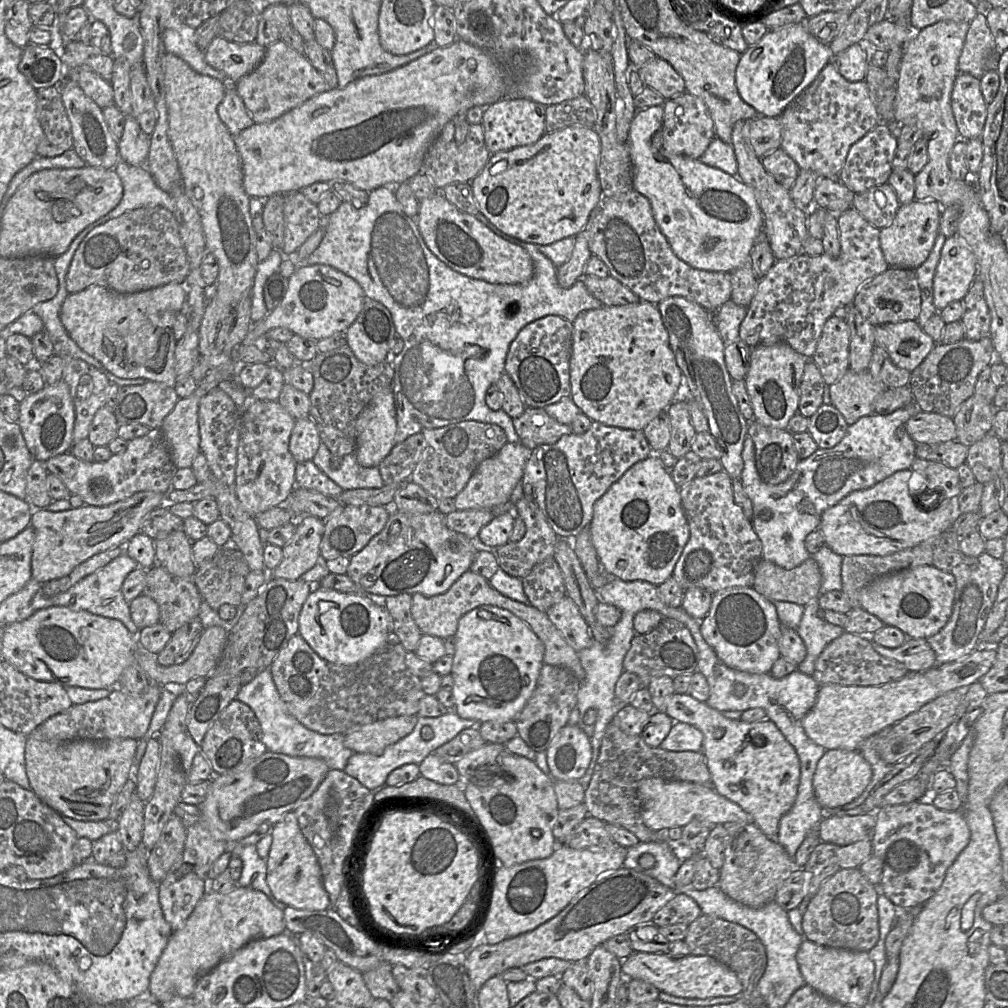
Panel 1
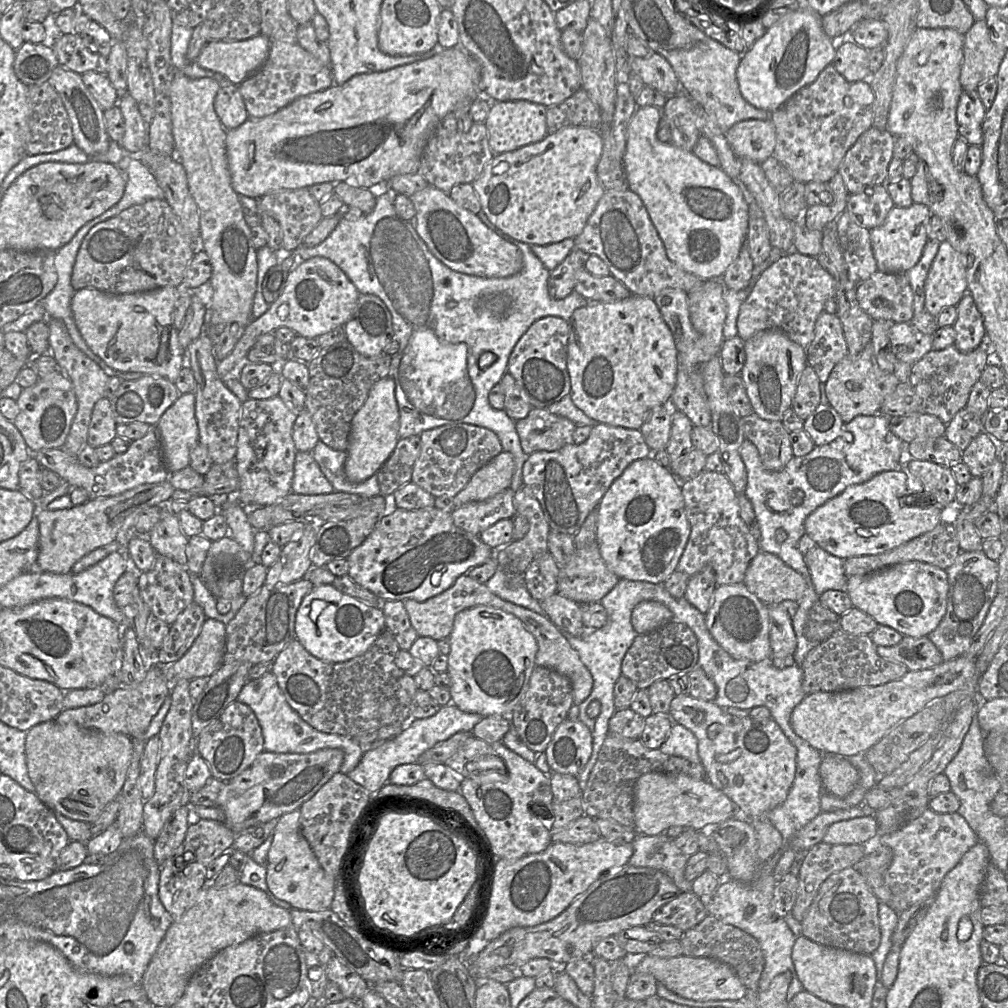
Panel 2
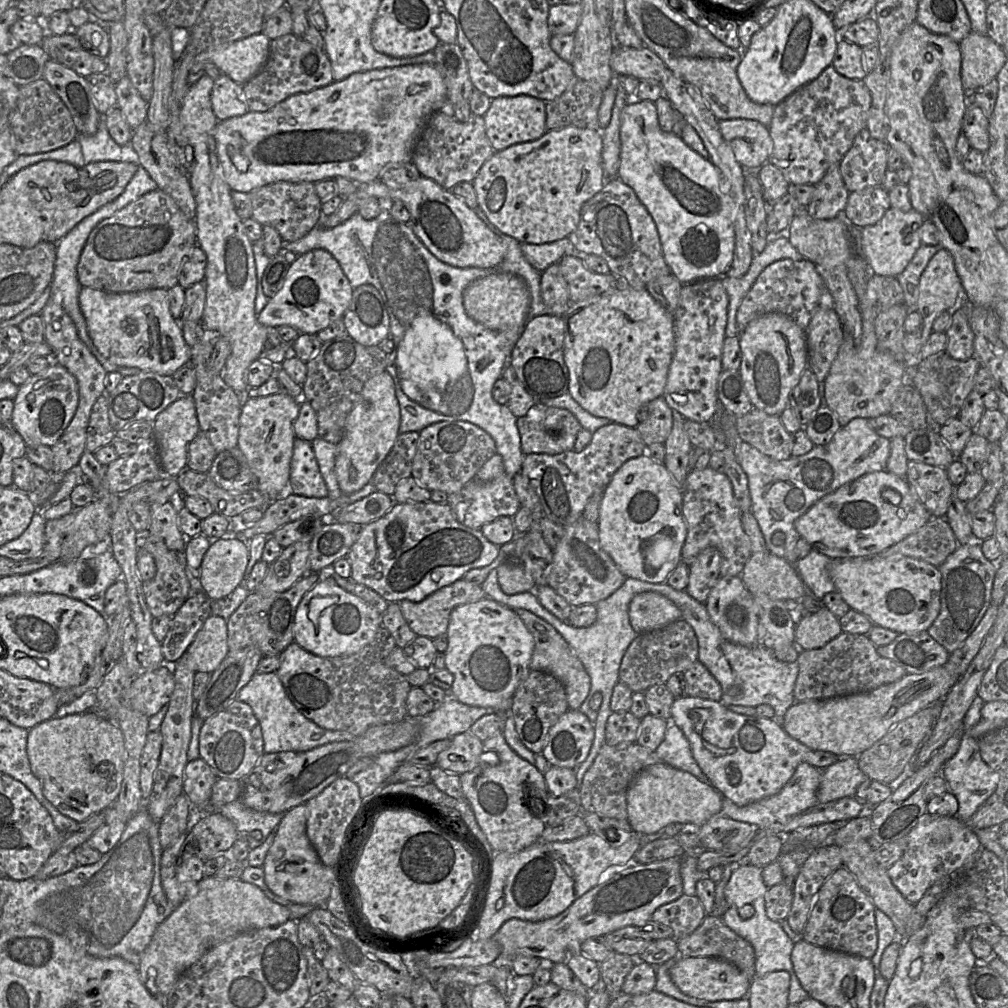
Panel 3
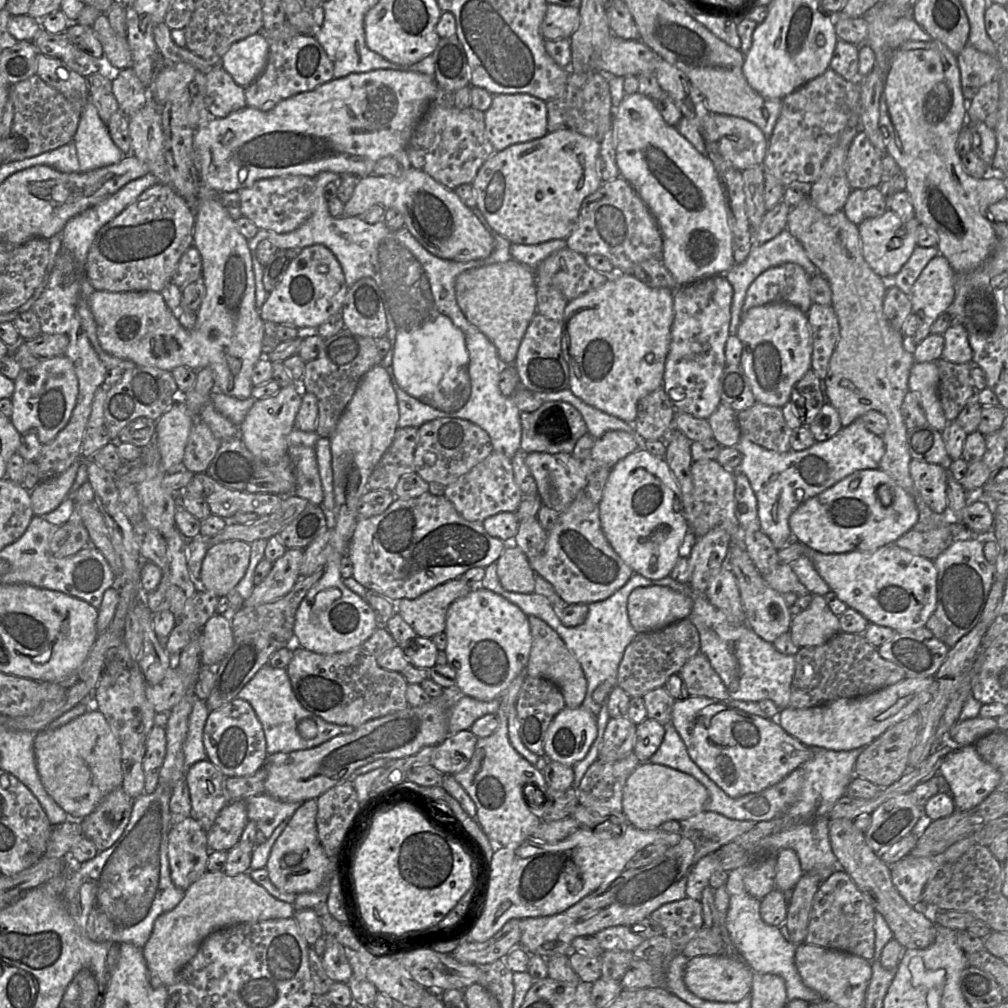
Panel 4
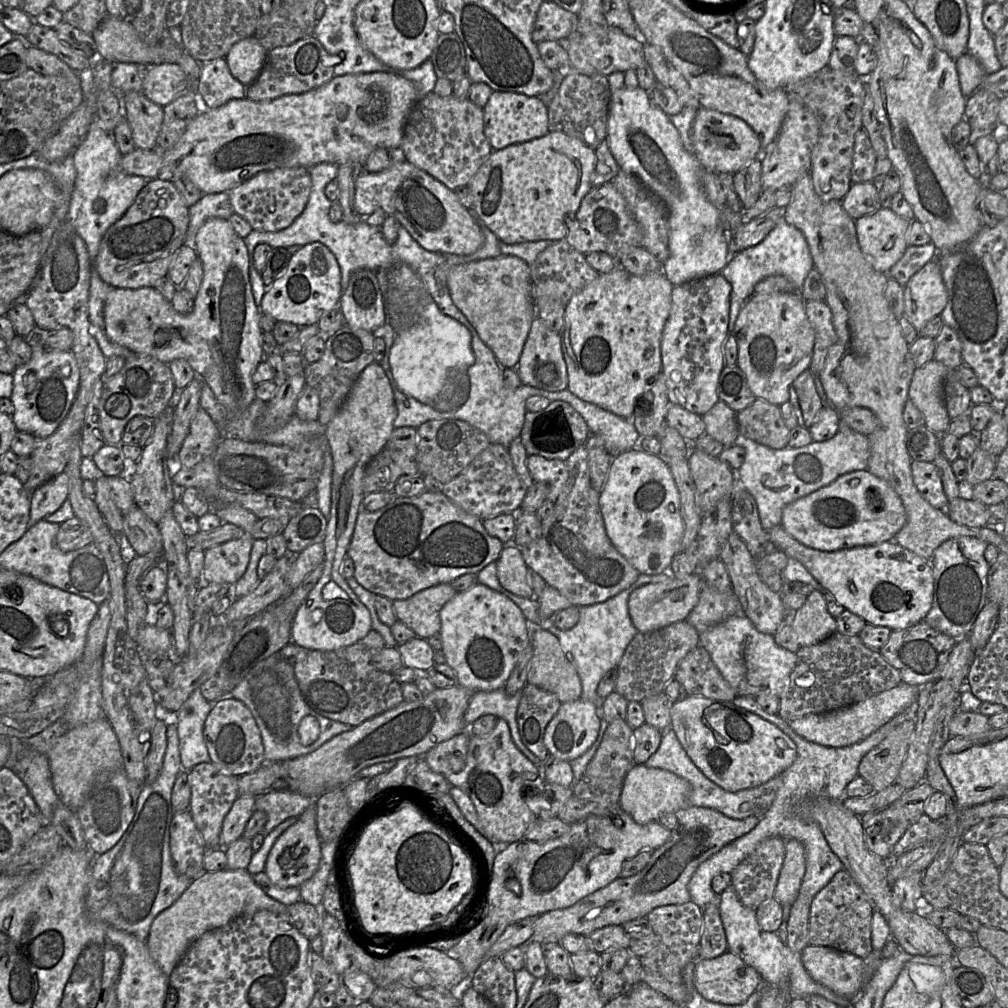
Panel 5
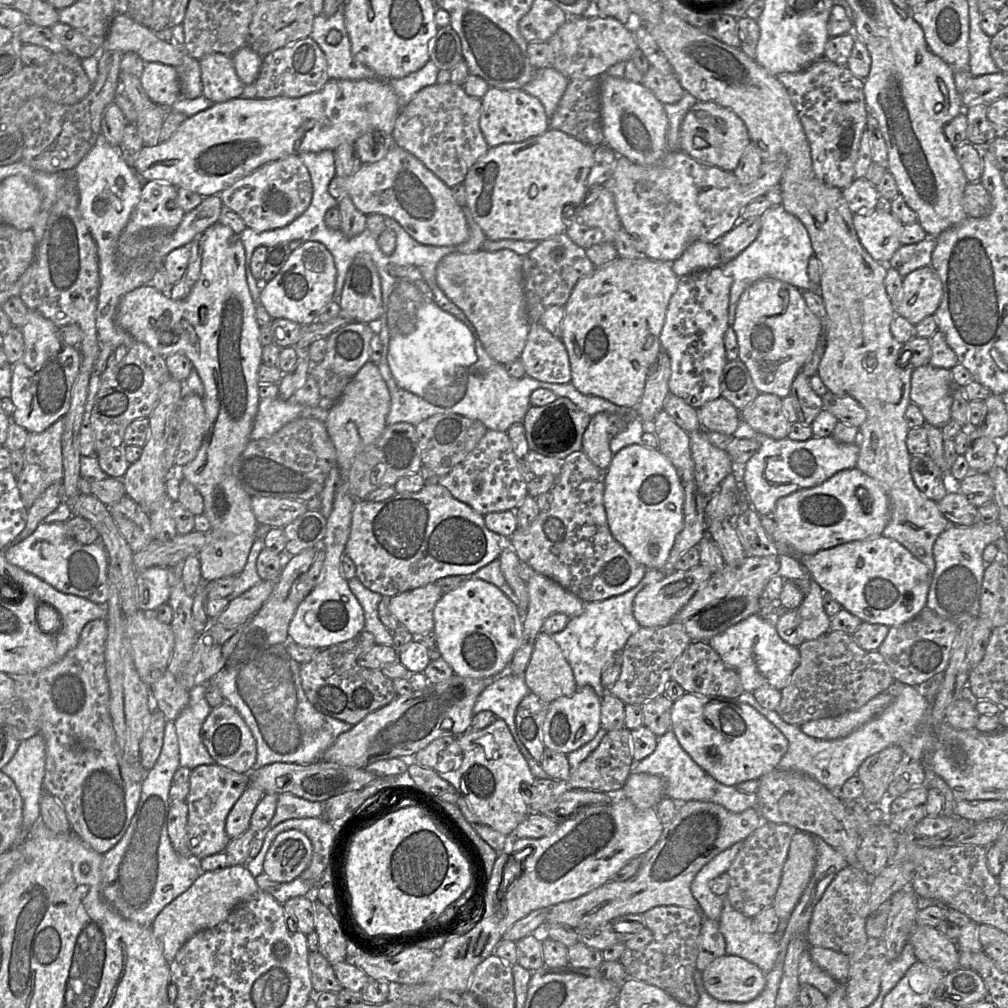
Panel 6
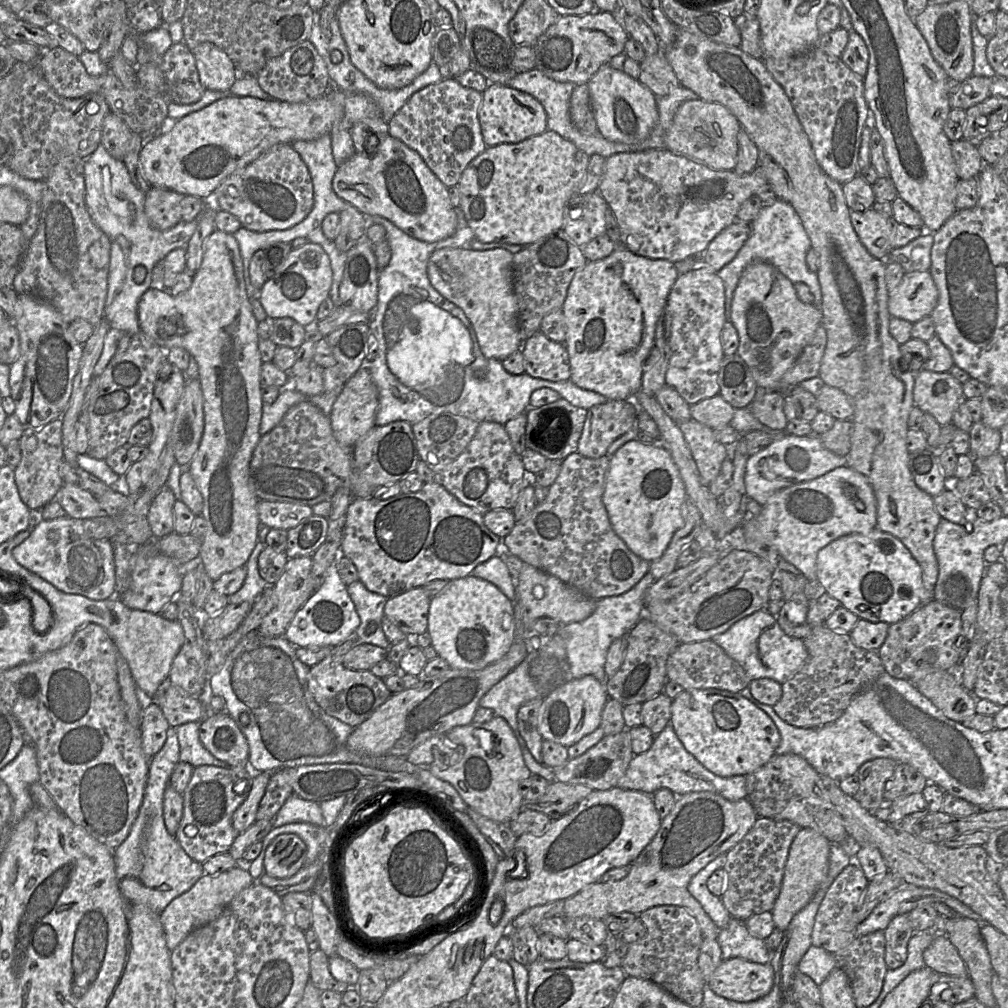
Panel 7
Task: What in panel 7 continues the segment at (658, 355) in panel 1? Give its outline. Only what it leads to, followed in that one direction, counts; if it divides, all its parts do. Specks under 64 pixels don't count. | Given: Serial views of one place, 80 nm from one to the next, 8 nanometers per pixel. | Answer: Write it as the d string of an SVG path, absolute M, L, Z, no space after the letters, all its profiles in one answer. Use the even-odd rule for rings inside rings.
M616 247L609 256L601 260L588 261L586 265L574 275L569 285L567 297L562 308L565 318L565 346L569 354L571 367L570 380L578 387L602 394L609 400L631 399L634 401L634 395L642 388L644 365L654 346L656 325L663 316L669 292L678 279L678 276L679 273L677 272L673 262L665 259L650 259L639 256L625 247Z

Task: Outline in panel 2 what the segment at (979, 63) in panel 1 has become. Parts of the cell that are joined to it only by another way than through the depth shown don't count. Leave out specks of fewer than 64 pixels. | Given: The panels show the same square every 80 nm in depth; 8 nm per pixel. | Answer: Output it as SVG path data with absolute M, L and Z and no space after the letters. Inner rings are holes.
M986 20L975 21L964 35L963 61L960 72L960 83L963 90L977 90L982 82L996 77L1006 50L992 41Z

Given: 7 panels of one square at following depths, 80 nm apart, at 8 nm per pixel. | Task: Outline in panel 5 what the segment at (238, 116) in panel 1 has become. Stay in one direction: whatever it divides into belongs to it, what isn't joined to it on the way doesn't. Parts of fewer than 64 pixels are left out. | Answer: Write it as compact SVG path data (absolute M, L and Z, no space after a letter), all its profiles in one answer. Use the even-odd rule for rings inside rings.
M225 58L201 64L196 82L198 100L205 109L216 109L234 99L246 97L247 86L231 74Z

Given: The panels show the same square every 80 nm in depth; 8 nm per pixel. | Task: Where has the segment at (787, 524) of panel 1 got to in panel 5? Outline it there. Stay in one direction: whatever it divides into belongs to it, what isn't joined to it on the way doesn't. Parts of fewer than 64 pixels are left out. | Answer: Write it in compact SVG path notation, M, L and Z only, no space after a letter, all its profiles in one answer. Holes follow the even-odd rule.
M849 427L841 428L835 436L823 442L812 441L800 448L772 449L742 434L735 445L745 449L745 459L739 468L741 485L753 496L759 519L765 531L781 524L782 511L795 500L834 482L853 471L866 470L870 455L868 436Z

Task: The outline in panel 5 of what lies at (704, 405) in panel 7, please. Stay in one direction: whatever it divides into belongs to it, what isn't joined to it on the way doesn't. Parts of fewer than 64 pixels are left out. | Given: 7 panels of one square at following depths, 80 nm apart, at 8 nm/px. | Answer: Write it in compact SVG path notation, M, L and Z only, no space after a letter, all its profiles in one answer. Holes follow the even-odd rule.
M719 400L702 419L706 433L725 447L733 445L740 434L737 413L723 401Z

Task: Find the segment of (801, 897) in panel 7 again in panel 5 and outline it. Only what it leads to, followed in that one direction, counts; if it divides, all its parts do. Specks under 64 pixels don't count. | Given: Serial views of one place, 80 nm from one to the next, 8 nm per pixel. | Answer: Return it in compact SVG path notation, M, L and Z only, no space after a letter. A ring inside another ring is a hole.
M796 839L786 840L785 857L773 898L782 906L792 905L799 894L805 872L804 845Z

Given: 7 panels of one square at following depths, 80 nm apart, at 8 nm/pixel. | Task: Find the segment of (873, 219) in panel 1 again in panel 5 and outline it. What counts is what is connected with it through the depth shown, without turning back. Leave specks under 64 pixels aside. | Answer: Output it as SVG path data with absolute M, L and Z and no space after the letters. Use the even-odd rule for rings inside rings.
M873 182L852 183L842 207L853 220L870 215L881 208L879 193L879 185Z

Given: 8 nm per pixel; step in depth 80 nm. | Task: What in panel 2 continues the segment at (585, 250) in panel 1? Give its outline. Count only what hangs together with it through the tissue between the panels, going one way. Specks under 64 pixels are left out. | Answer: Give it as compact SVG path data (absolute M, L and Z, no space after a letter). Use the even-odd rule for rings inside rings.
M574 248L554 270L550 271L548 291L552 298L563 299L574 291L576 274L585 266L587 255Z

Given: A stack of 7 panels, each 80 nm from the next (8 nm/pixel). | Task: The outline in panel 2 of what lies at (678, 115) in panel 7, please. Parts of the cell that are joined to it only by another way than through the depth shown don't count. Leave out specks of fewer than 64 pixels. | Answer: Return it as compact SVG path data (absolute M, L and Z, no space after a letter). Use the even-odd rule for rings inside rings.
M770 118L742 120L730 127L726 139L735 155L762 163L773 154L776 132Z

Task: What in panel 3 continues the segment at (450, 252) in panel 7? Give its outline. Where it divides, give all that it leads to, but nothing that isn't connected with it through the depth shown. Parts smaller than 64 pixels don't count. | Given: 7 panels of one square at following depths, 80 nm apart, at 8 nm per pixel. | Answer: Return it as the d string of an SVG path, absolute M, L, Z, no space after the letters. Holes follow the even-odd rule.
M496 273L473 281L463 292L463 304L466 313L485 327L502 332L509 340L516 343L530 318L530 294L525 281L511 273Z

